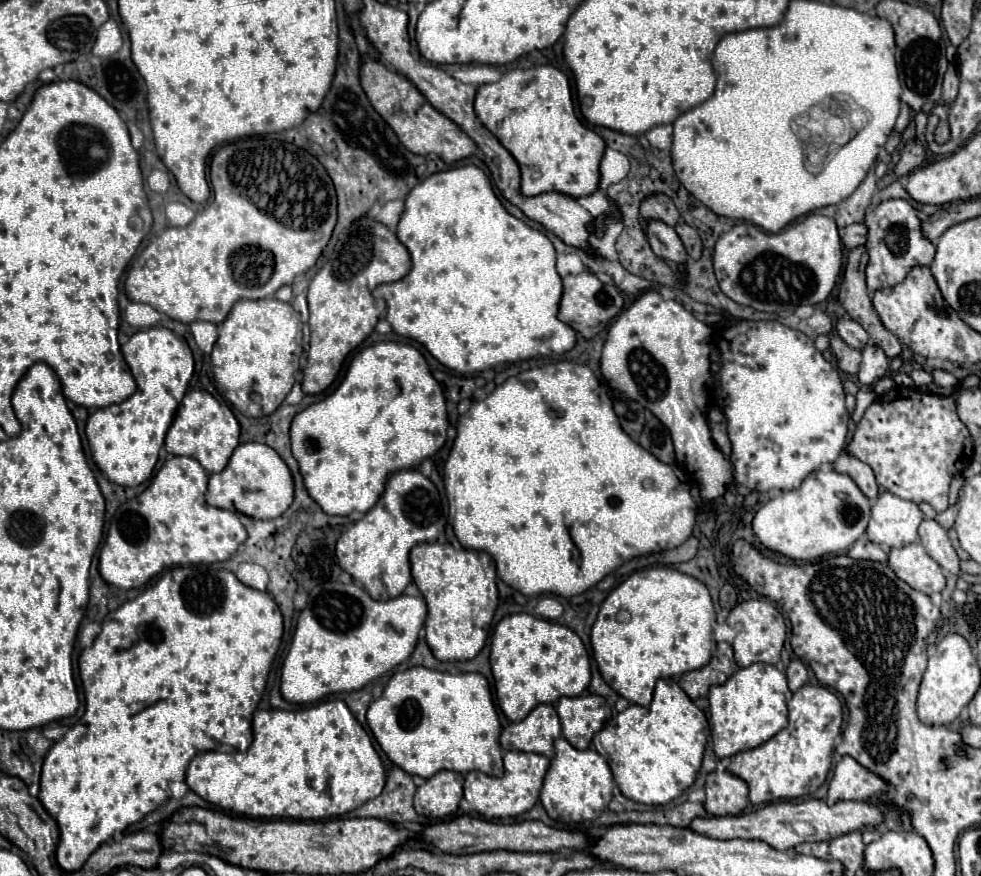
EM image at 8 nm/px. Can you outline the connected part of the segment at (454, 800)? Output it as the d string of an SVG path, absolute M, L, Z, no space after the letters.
M439 771L415 791L415 809L419 815L443 819L457 811L463 799L463 775Z

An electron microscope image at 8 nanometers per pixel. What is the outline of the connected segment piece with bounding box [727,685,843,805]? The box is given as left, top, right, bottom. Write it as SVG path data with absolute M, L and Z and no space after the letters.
M805 685L793 693L787 707L789 725L783 731L761 747L741 751L731 757L727 771L741 777L749 785L749 799L753 805L809 795L819 789L831 769L831 755L843 723L841 701L825 687Z

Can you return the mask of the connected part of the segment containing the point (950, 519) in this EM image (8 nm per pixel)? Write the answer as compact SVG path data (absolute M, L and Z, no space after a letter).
M959 501L956 502L955 507L949 507L947 511L939 513L939 523L945 527L945 529L951 529L953 523L955 523L955 515L957 515L959 510Z

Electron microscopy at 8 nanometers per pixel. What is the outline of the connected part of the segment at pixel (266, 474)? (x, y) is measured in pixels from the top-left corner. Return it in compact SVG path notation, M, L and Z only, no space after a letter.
M243 443L233 451L227 467L209 477L207 503L219 509L243 513L247 517L269 521L281 517L295 499L295 485L287 463L265 443Z

